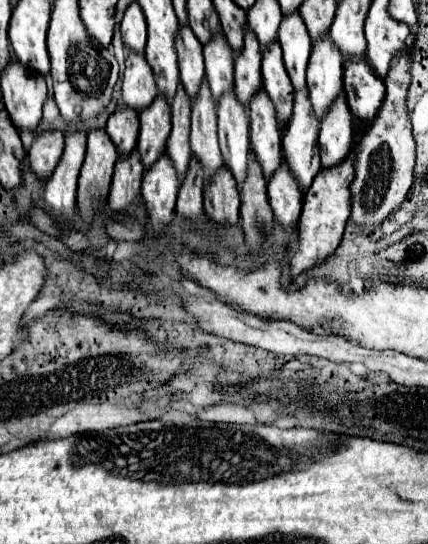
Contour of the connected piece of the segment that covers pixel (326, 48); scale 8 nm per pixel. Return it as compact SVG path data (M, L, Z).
M327 33L313 43L307 67L307 87L315 115L323 119L329 105L343 91L343 57L339 57L339 49L331 45L331 37L327 37Z

